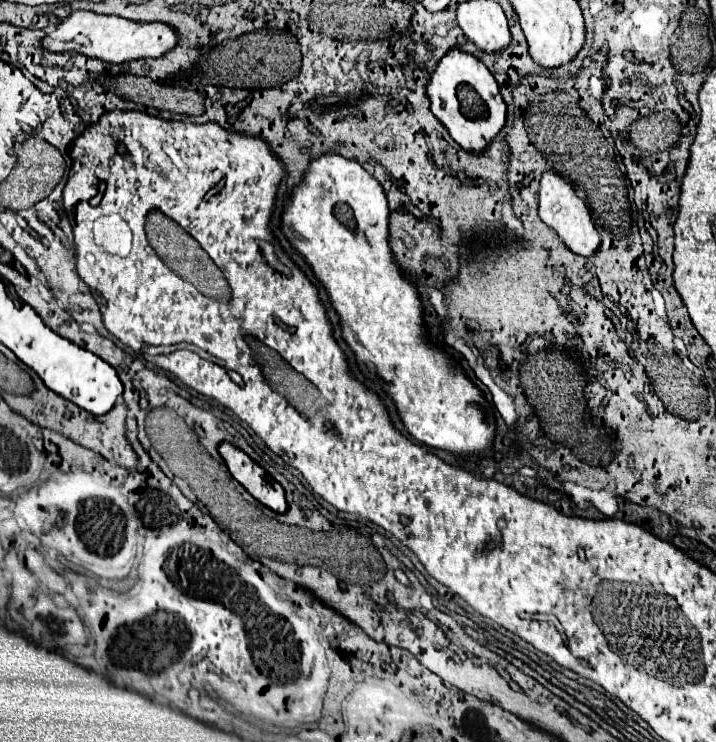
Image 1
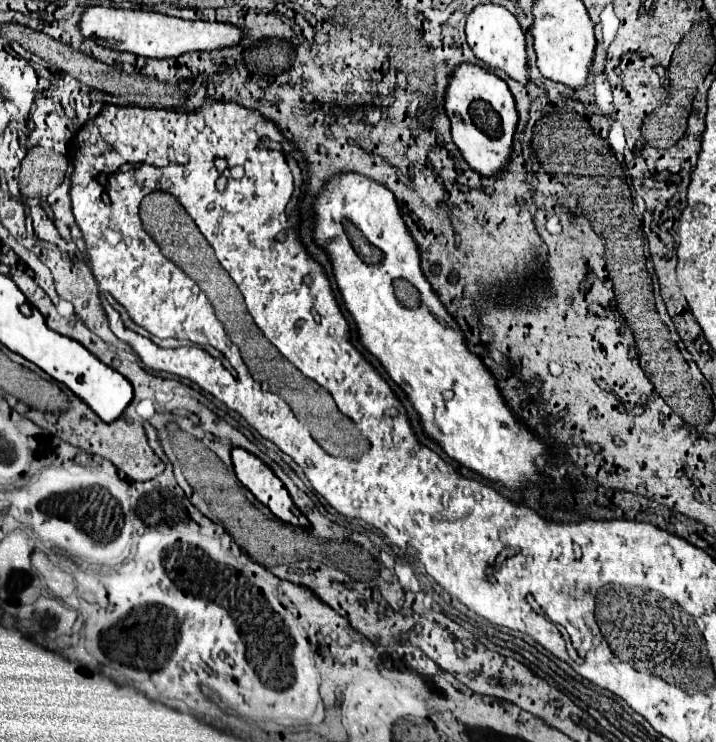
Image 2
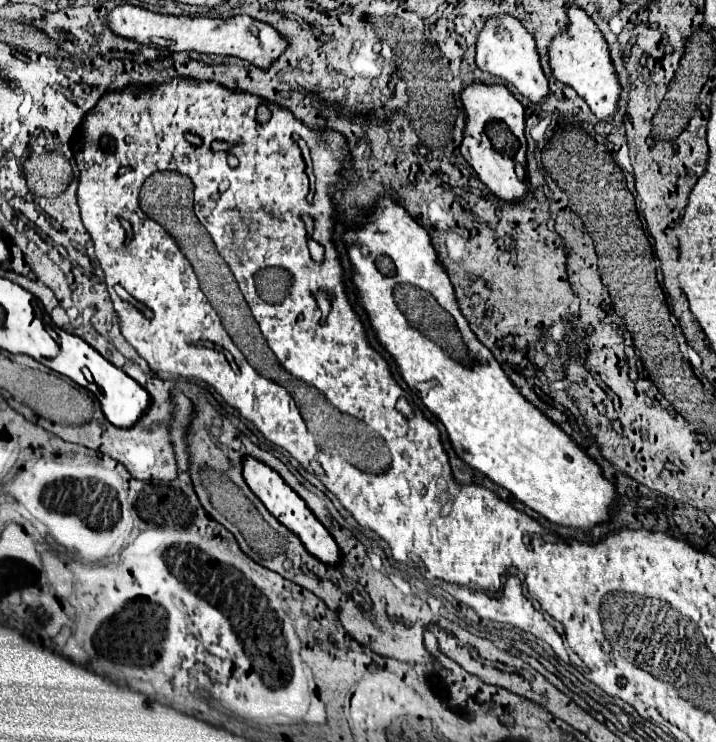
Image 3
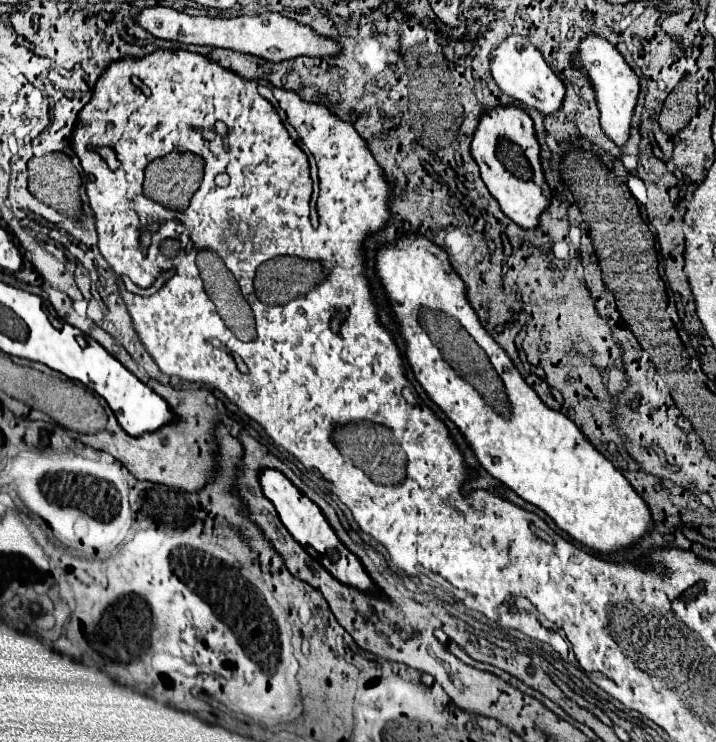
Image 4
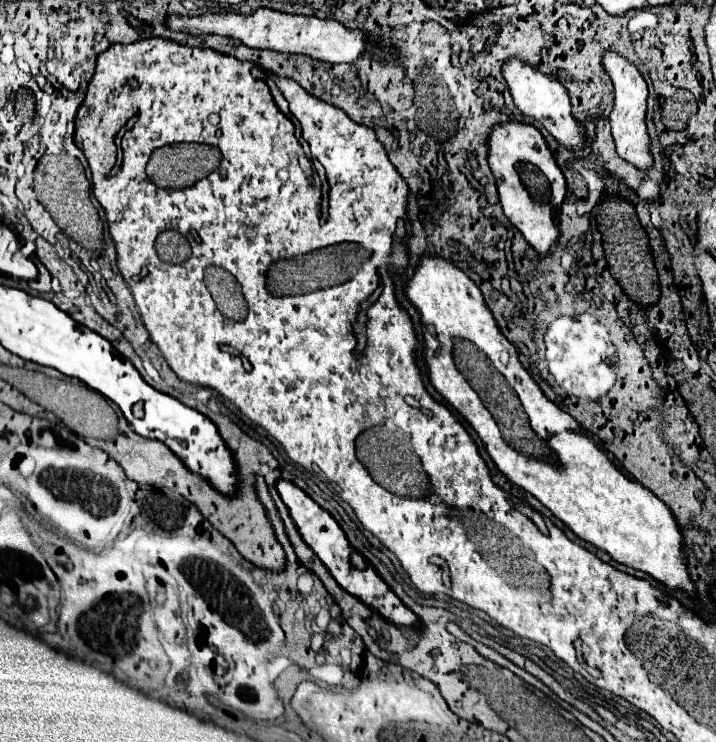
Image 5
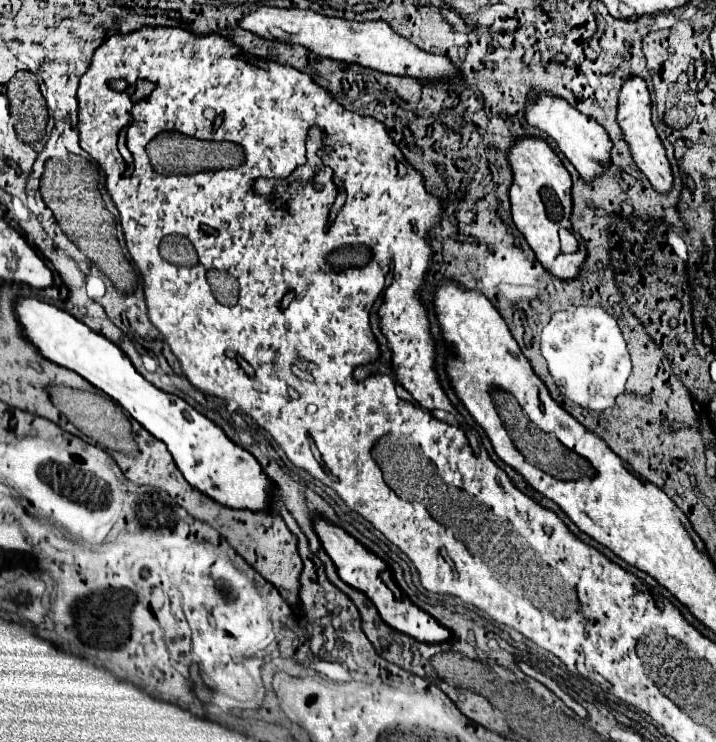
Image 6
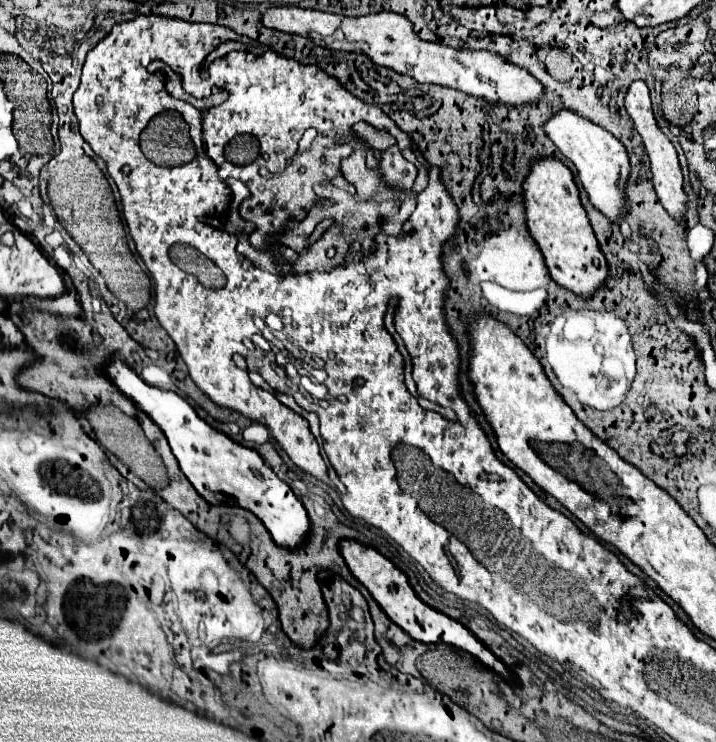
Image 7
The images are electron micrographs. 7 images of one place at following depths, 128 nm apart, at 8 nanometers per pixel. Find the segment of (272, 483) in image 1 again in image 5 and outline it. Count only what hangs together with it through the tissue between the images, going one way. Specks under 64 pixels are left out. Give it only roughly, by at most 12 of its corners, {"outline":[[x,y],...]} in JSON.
{"outline":[[288,480],[276,490],[302,540],[334,580],[380,616],[418,626],[416,614],[354,552],[336,524]]}

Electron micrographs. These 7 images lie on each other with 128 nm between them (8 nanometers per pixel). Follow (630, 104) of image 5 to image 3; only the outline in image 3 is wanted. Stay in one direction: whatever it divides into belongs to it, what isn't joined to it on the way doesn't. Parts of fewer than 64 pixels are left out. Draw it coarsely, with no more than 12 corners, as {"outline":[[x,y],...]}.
{"outline":[[576,4],[548,44],[552,76],[604,120],[620,84],[608,44]]}

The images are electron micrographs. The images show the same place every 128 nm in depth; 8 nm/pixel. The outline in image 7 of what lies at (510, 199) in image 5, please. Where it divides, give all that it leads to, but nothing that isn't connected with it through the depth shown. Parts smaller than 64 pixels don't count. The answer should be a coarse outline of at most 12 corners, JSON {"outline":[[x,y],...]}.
{"outline":[[556,158],[522,184],[528,232],[552,280],[590,296],[608,266]]}

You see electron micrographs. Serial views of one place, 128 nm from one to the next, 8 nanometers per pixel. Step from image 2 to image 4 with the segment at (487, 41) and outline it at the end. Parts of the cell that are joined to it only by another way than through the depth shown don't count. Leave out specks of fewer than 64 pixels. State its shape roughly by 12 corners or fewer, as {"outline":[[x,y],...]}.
{"outline":[[510,34],[490,52],[502,92],[542,114],[564,84],[538,48]]}

